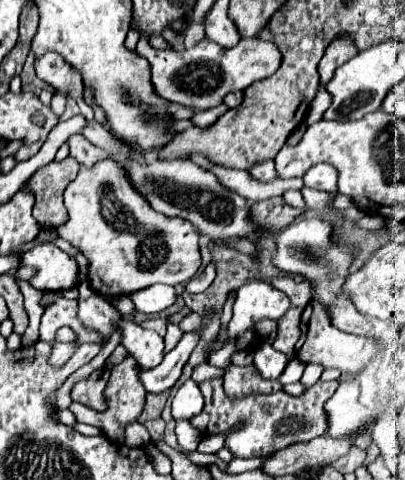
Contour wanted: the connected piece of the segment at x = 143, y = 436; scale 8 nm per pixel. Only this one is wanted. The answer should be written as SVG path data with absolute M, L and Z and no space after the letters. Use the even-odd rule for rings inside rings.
M129 423L125 429L125 445L127 447L143 447L149 445L149 433L141 423Z

